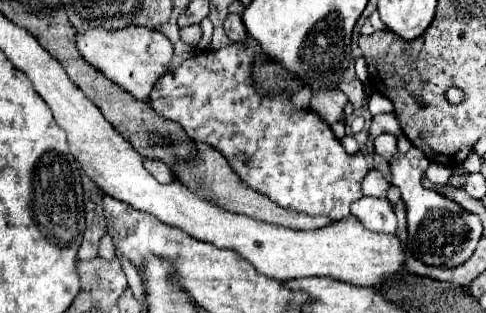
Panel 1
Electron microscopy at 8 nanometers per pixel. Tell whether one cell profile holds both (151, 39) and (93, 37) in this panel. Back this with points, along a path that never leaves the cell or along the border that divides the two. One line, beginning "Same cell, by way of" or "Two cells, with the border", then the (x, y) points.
Same cell, by way of (122, 43)

